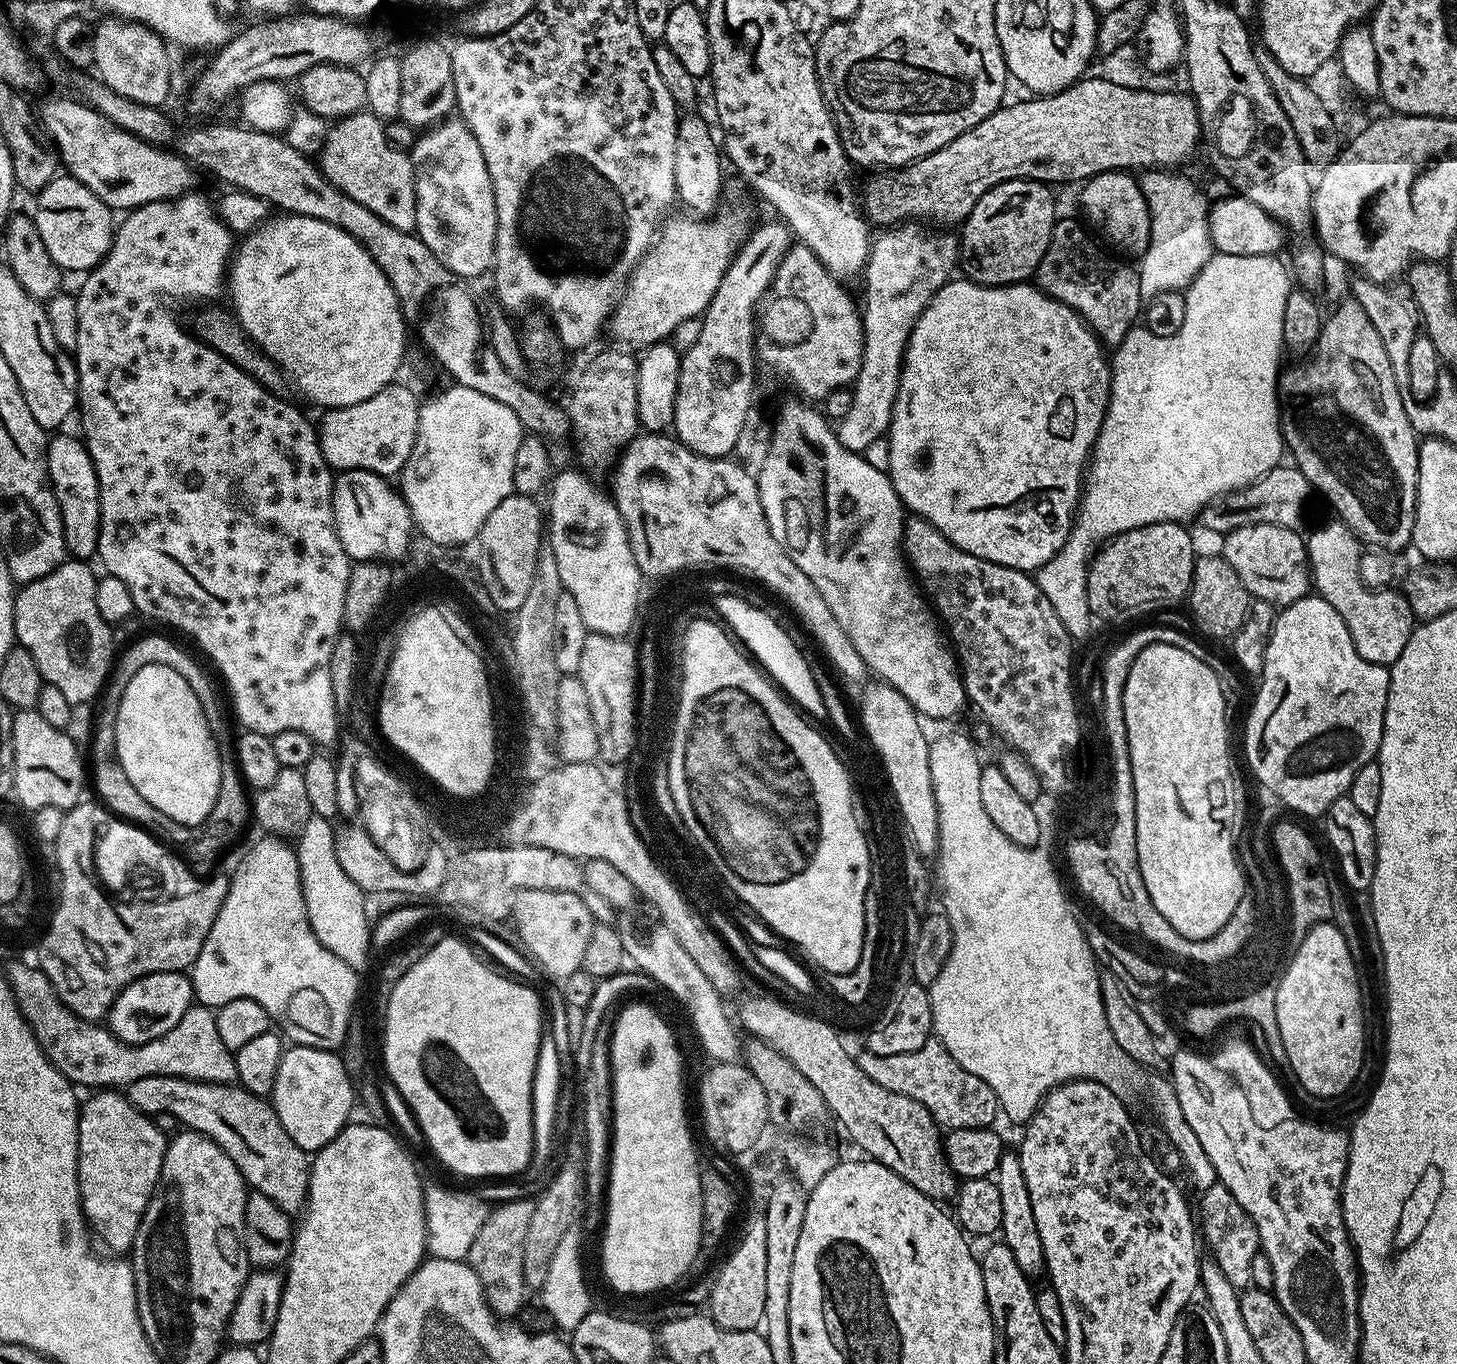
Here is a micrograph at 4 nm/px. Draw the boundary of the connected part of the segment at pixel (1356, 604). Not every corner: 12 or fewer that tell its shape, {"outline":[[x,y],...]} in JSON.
{"outline":[[1339,518],[1307,533],[1315,595],[1354,650],[1390,666],[1418,621],[1403,591],[1368,588]]}

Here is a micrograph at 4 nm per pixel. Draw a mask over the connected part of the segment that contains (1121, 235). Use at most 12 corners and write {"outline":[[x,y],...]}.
{"outline":[[1099,172],[1080,204],[1114,247],[1143,256],[1152,219],[1137,177]]}

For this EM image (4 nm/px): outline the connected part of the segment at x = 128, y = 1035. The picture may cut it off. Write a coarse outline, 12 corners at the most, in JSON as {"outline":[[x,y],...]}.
{"outline":[[184,972],[146,974],[126,986],[108,1031],[145,1044],[192,1007]]}

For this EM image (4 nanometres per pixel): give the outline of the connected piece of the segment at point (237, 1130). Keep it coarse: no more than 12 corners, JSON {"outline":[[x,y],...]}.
{"outline":[[138,1078],[129,1102],[209,1136],[251,1191],[303,1213],[310,1156],[236,1082]]}

